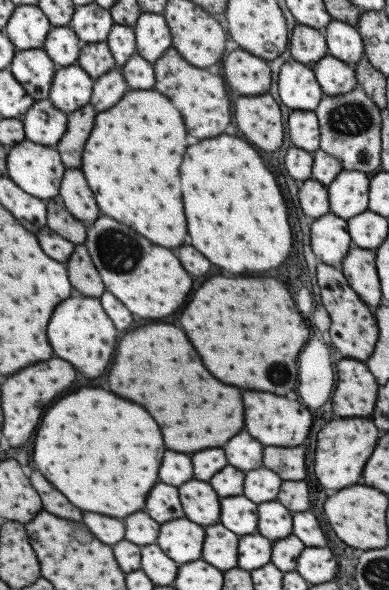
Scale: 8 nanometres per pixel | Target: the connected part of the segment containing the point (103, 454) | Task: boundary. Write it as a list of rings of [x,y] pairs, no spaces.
[[[80,389],[56,401],[44,415],[34,437],[34,467],[74,507],[110,517],[126,517],[142,509],[146,493],[156,483],[158,465],[164,453],[160,431],[154,419],[136,403],[118,399],[102,389]]]

